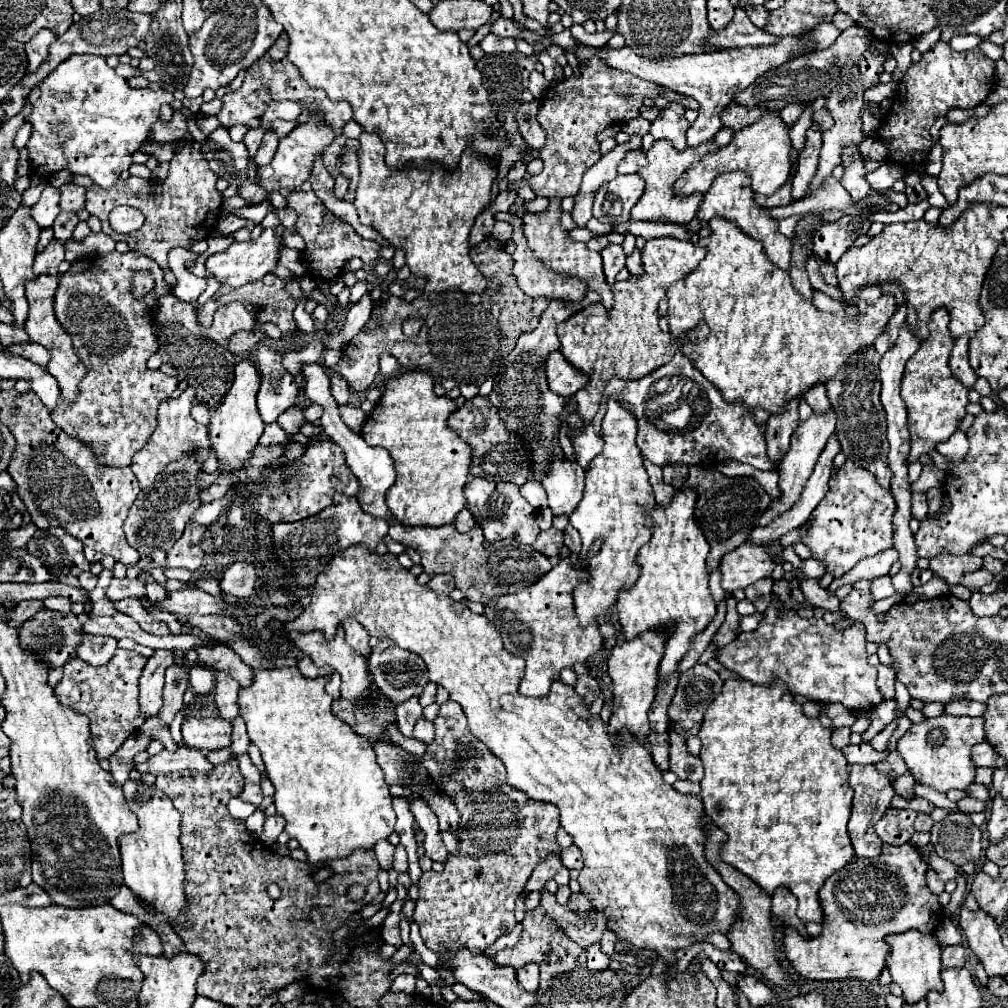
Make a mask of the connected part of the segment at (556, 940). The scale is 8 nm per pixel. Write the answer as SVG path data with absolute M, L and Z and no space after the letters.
M538 906L525 913L523 933L521 933L521 939L517 941L517 945L511 949L497 951L495 963L507 965L513 969L519 969L527 963L537 963L541 967L541 983L539 983L537 993L541 993L541 989L545 989L545 985L551 985L553 977L567 977L573 969L585 967L585 951L575 941L565 937L565 933L561 933L561 927L549 915L545 915L541 906Z

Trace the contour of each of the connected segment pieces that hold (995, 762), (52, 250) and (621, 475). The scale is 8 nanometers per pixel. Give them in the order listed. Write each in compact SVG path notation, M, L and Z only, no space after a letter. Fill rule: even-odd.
M983 741L983 743L975 745L975 749L973 749L973 763L977 767L993 767L993 769L1007 767L1007 761L995 751L995 745L991 745L989 741Z
M51 241L45 251L37 253L35 257L35 265L33 265L33 273L35 275L49 275L49 277L57 277L59 271L59 263L65 259L65 251L63 251L63 243L61 241Z
M609 399L601 433L605 447L591 461L591 467L587 469L583 499L575 513L569 517L571 525L581 535L583 547L579 559L585 563L589 573L589 581L577 585L573 591L575 613L581 627L587 627L595 621L605 623L611 617L611 609L615 607L617 597L635 585L641 573L641 567L637 565L637 553L651 537L651 529L645 525L645 517L657 507L647 471L643 467L643 457L635 443L635 417L617 401ZM597 539L601 539L601 549L597 555L589 557L589 549Z

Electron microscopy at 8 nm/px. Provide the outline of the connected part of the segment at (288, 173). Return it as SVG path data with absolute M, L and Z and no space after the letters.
M305 121L301 125L297 125L289 135L285 135L281 141L279 141L279 147L275 151L275 157L269 165L263 165L263 167L257 167L257 183L261 185L261 189L265 189L267 197L273 193L273 191L283 191L283 193L289 193L289 191L297 191L301 187L301 183L305 183L309 179L309 171L311 171L311 165L313 165L313 157L317 153L323 153L323 149L335 139L333 131L321 121Z

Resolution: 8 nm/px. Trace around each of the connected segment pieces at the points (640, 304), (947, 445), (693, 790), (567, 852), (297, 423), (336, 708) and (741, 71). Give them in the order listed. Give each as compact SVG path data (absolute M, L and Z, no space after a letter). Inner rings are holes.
M671 237L651 239L643 249L645 275L639 279L615 283L615 305L609 313L605 313L605 309L595 303L585 307L583 311L577 311L557 327L563 357L589 377L585 389L571 397L575 401L573 413L583 419L583 425L577 429L569 427L569 439L575 439L583 431L583 427L591 423L593 415L599 409L599 397L609 377L621 377L623 381L641 379L673 359L677 347L672 347L668 332L661 331L659 327L657 303L665 297L671 283L685 279L697 267L705 253L705 245L693 241L679 241Z
M957 431L953 433L953 437L949 437L947 441L943 441L941 445L937 445L937 451L941 455L945 455L951 461L961 461L961 457L965 457L965 453L969 451L969 439L965 431Z
M675 781L673 789L683 793L683 795L699 795L699 783L689 783L689 781Z
M571 845L571 847L563 849L563 851L561 851L561 861L563 861L563 865L565 865L567 869L581 869L583 861L581 861L581 853L579 853L577 845Z
M291 407L291 409L287 409L287 411L277 419L277 423L285 429L285 433L287 433L287 437L289 437L291 433L297 433L297 429L305 423L305 417L303 417L303 411L301 411L299 407Z
M381 695L377 703L373 703L373 707L369 707L369 701L367 707L361 707L361 703L351 705L341 699L333 701L333 713L371 743L375 739L385 739L385 725L389 721L395 721L395 707Z
M781 37L779 43L769 45L769 47L739 47L739 49L725 49L725 51L715 51L715 53L701 53L701 55L691 55L691 57L677 57L677 59L645 59L631 51L629 47L615 49L615 51L603 51L599 57L607 61L607 65L613 65L619 71L633 73L641 79L653 81L657 85L663 85L665 89L677 91L691 95L699 101L699 117L695 123L691 123L687 131L687 145L695 147L701 145L703 141L711 141L715 133L721 129L721 119L719 113L725 105L733 101L735 93L741 93L741 89L747 89L759 75L767 73L769 69L779 67L781 63L789 61L793 53L801 49L799 47L799 37Z

